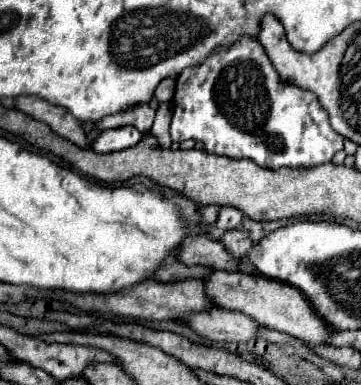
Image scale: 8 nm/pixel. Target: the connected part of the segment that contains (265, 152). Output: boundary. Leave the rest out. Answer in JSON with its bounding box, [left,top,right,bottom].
[170,35,344,169]

